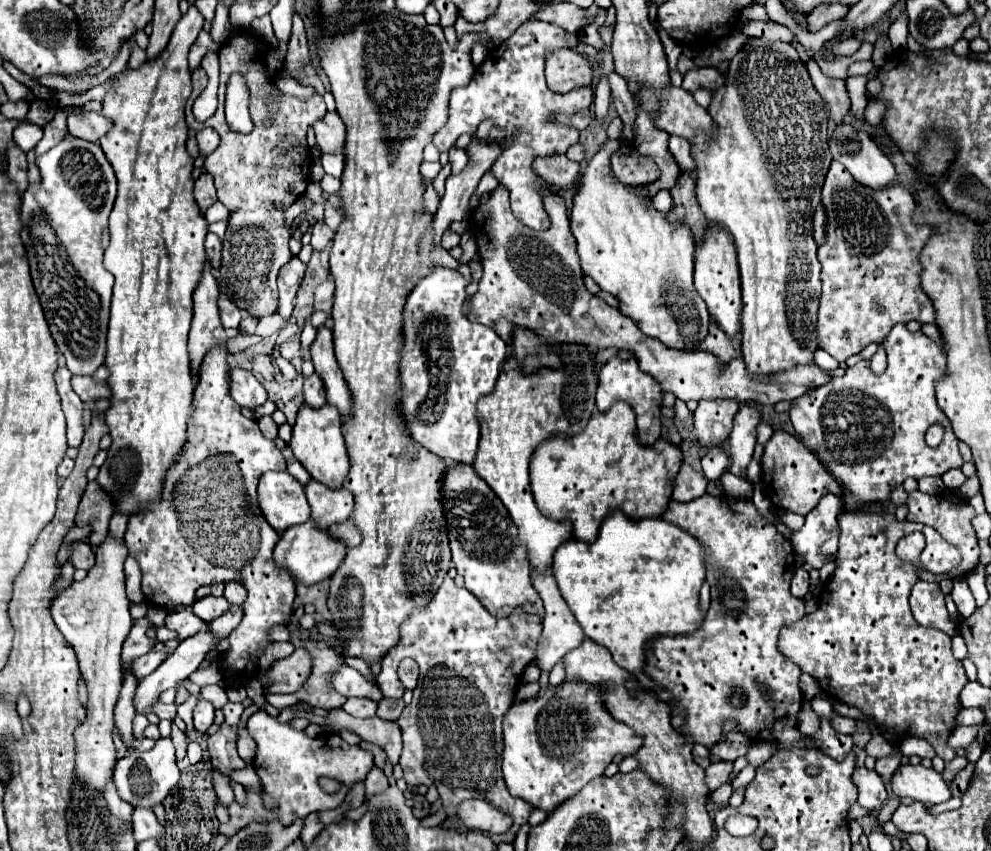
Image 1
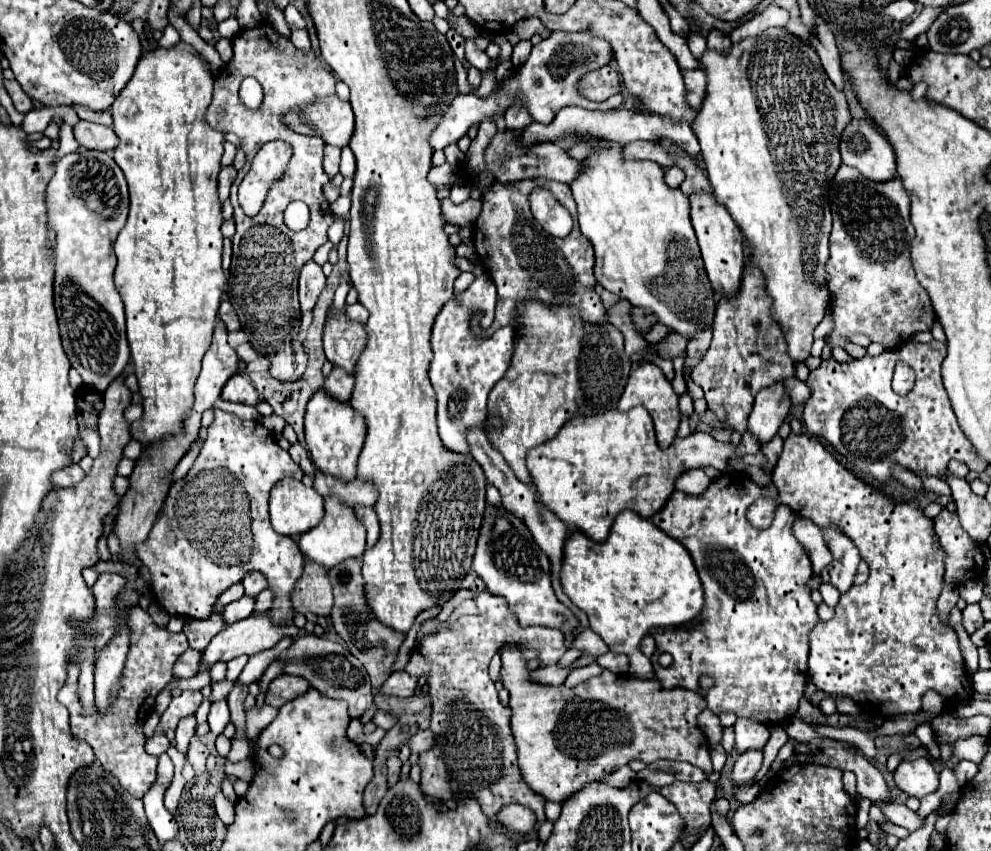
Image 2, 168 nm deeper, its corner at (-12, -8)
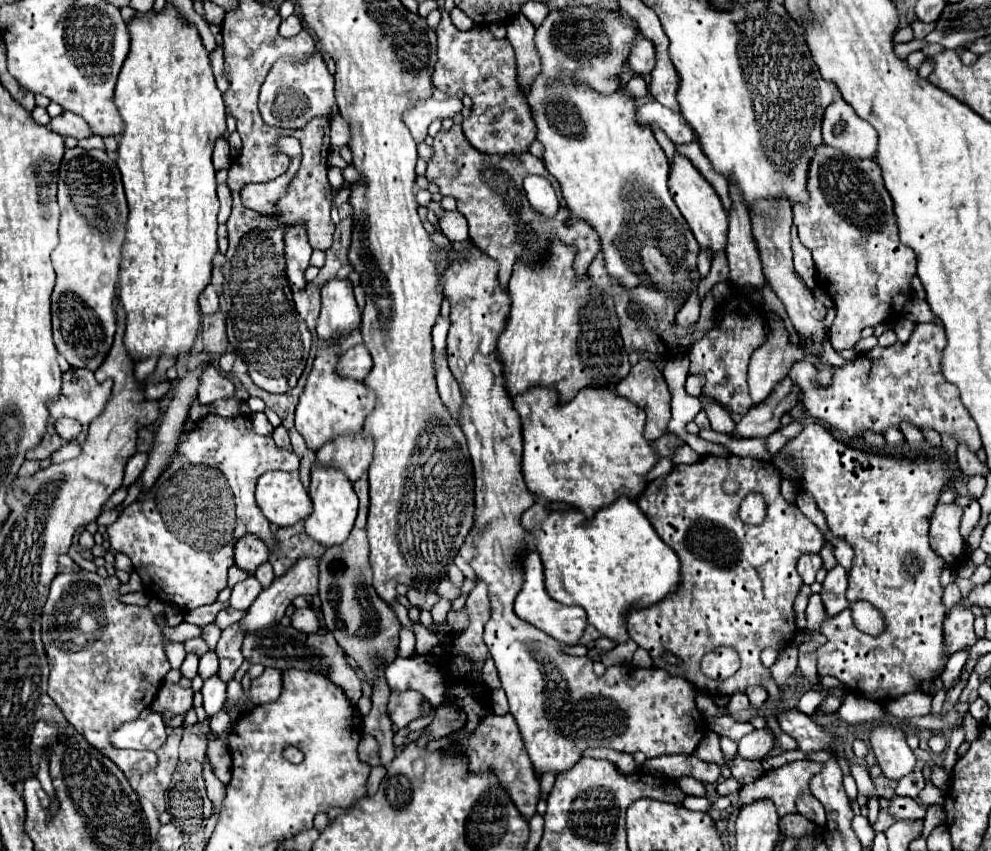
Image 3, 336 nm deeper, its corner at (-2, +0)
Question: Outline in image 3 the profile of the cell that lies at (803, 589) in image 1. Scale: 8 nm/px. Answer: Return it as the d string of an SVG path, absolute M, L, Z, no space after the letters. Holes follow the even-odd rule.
M804 554L798 562L798 574L802 576L802 580L806 584L812 584L814 576L816 576L816 570L820 566L822 566L822 558L818 554Z

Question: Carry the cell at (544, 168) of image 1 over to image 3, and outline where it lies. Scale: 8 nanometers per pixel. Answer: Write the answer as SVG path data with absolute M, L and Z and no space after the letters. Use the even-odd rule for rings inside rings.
M442 12L442 20L436 28L438 34L438 62L434 66L434 86L442 92L456 92L464 90L472 98L472 114L462 122L462 132L466 140L478 148L482 154L524 154L528 152L532 140L536 140L536 124L530 118L530 106L522 92L516 86L516 60L514 50L508 40L494 40L486 28L472 28L468 32L458 30L448 12Z

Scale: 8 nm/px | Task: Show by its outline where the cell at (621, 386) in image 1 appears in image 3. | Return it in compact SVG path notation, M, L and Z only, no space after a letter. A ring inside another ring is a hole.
M638 360L626 378L616 386L616 394L644 408L648 422L644 428L646 440L658 440L670 422L670 390L662 372L650 360Z

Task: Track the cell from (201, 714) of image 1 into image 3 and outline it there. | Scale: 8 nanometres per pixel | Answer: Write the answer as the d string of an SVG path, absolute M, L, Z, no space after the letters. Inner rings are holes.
M212 676L212 678L204 680L202 696L204 696L206 716L212 718L214 714L218 714L224 708L224 702L226 702L226 684L218 676Z

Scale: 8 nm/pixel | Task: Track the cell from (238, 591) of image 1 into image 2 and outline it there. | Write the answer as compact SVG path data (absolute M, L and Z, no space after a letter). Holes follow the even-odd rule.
M256 570L250 572L250 574L246 574L244 580L242 580L242 584L244 584L246 596L256 596L256 594L260 594L260 590L264 590L264 588L268 586L264 574L260 574L260 572L256 572Z

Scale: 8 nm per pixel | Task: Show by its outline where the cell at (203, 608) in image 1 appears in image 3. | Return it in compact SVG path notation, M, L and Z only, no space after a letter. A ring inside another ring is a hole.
M248 576L244 582L240 582L232 588L232 594L230 594L230 600L228 600L230 608L246 610L254 602L254 598L260 594L260 590L262 590L260 582L254 576Z

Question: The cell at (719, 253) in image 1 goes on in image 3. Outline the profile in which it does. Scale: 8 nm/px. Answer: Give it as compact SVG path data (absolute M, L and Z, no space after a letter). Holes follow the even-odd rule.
M676 154L674 162L670 166L670 180L668 180L668 188L670 194L678 206L678 210L682 212L682 216L686 218L694 238L700 244L700 250L710 250L712 254L726 250L726 238L728 238L728 214L722 208L722 202L718 198L718 194L714 192L714 188L704 180L704 176L690 164L688 158Z

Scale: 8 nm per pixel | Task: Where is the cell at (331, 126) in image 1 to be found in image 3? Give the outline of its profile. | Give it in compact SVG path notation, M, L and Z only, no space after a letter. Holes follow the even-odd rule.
M318 52L306 62L278 60L266 76L266 82L260 90L258 108L262 120L278 128L302 128L312 118L330 118L338 116L338 104L334 94L334 76L326 70L326 64Z

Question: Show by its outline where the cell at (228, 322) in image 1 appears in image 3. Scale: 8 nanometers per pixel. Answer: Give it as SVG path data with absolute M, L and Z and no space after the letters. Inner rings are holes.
M212 284L206 286L206 290L200 294L198 304L200 304L200 312L204 316L210 316L210 314L218 312L218 294L216 294L216 290L214 290Z

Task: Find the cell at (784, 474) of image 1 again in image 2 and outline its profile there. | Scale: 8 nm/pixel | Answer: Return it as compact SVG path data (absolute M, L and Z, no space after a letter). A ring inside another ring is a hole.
M790 434L784 440L784 450L772 472L772 482L778 488L780 504L790 506L798 516L812 520L820 528L836 526L854 542L854 546L858 546L862 560L870 566L866 584L854 586L844 594L836 605L834 618L818 622L810 632L808 674L812 682L826 694L850 696L872 716L916 714L920 712L926 690L940 692L948 706L968 700L970 682L964 670L958 636L940 620L936 608L944 584L944 552L936 542L934 522L924 516L924 510L916 502L896 502L874 490L844 468L832 452L810 434Z

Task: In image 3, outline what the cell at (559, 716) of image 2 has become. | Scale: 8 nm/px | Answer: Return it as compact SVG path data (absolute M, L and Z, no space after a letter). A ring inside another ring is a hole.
M452 246L450 248L444 248L450 256L452 256L452 262L450 266L446 268L446 272L442 274L442 292L444 292L444 298L450 300L450 332L448 332L448 364L450 364L450 370L454 374L454 378L458 380L460 384L460 390L462 390L462 398L464 398L464 404L462 404L462 418L460 418L460 426L462 426L462 432L466 434L466 440L468 440L468 450L470 450L470 458L472 458L472 466L474 466L474 484L476 484L476 490L474 490L474 500L476 500L476 520L474 520L474 530L484 530L476 544L478 544L478 554L474 556L472 560L472 568L474 572L478 574L480 580L488 582L490 586L490 600L492 600L492 616L490 620L486 622L484 626L484 642L488 646L488 652L496 664L496 670L498 670L498 676L500 676L500 684L508 696L508 704L510 704L510 714L516 718L518 722L518 728L520 728L520 736L524 740L524 748L532 760L532 766L534 766L534 772L536 774L546 774L546 772L552 772L552 774L562 774L566 770L570 770L580 758L582 758L582 752L586 748L612 748L612 750L618 750L618 752L626 752L626 754L634 754L634 752L644 752L646 758L654 758L654 756L664 756L664 754L692 754L698 746L698 742L704 738L706 734L706 720L704 716L698 712L696 704L694 704L694 696L696 696L696 690L690 686L688 680L680 678L680 676L670 676L666 670L662 668L634 668L634 666L610 666L606 668L604 676L596 676L594 670L592 670L592 660L588 658L576 658L576 656L568 656L560 650L560 644L550 638L548 634L544 634L542 630L534 628L532 624L526 624L524 620L520 620L514 610L512 610L512 604L514 604L514 598L518 594L518 590L522 588L522 570L518 566L518 554L522 554L526 550L526 542L524 542L524 528L520 526L520 514L530 508L534 504L534 496L526 490L524 486L524 480L522 480L522 470L520 470L520 462L522 462L522 442L520 442L520 416L516 414L514 406L512 406L512 400L508 398L506 394L506 384L504 384L504 378L502 378L502 366L498 362L498 356L494 354L496 352L496 338L500 334L500 330L504 328L504 322L506 322L506 316L508 316L508 308L510 308L510 300L508 300L508 294L498 286L498 280L496 280L496 274L498 274L498 264L488 258L486 254L478 252L476 246L470 248L470 252L466 256L460 256Z

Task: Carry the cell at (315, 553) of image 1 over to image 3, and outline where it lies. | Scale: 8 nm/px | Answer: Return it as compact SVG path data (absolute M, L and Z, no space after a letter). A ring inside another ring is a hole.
M314 466L312 468L312 482L310 482L308 490L310 490L310 498L314 502L314 510L304 522L306 534L314 542L318 542L326 548L346 542L346 538L350 536L350 530L354 526L356 512L358 512L358 498L354 494L352 484L348 482L348 478L344 478L344 474L336 468L326 468L324 470L322 466Z

